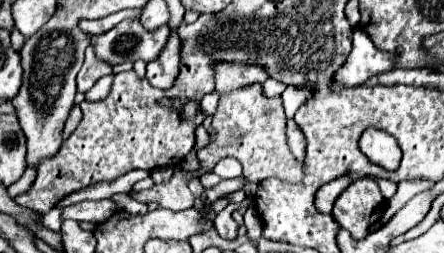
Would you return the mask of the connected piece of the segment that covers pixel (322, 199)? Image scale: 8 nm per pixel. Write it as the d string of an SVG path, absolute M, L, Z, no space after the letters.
M346 175L346 177L338 177L326 185L322 185L316 193L316 205L318 205L318 211L320 213L330 213L332 211L332 205L334 201L338 199L338 195L358 179L358 175Z

